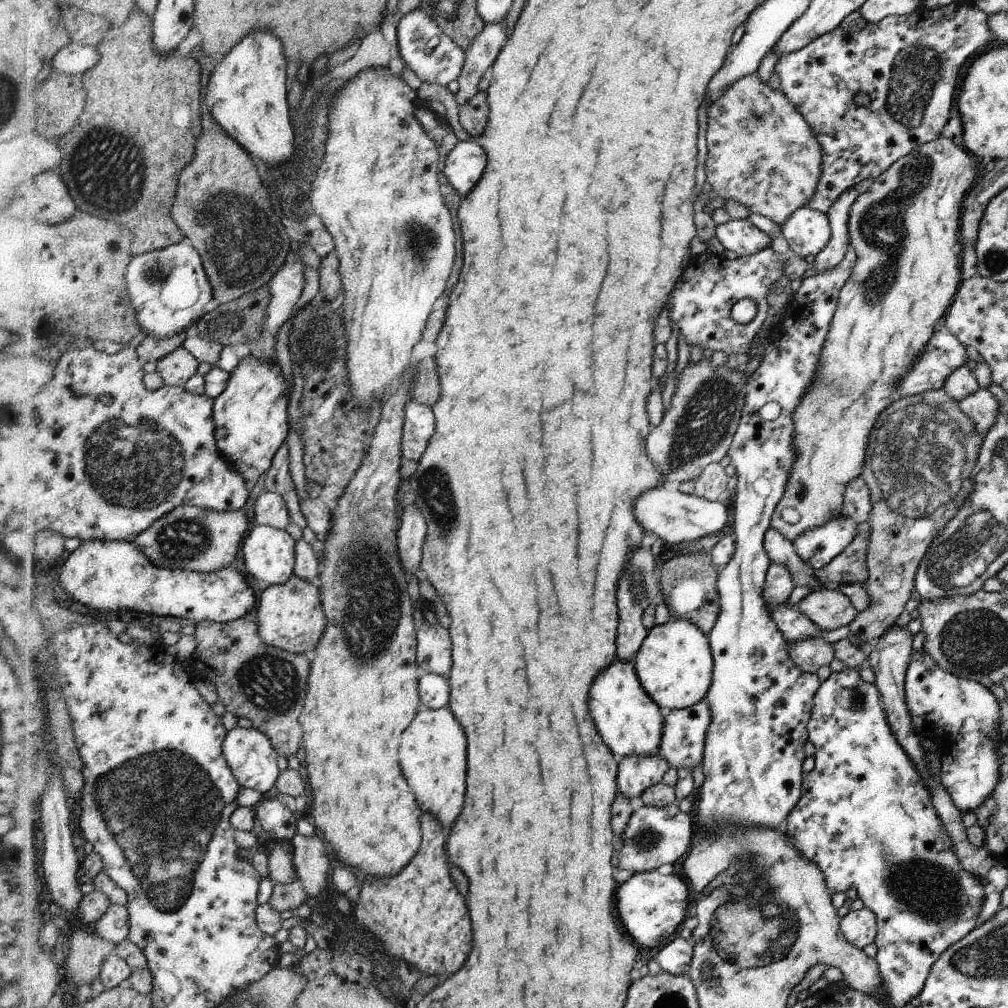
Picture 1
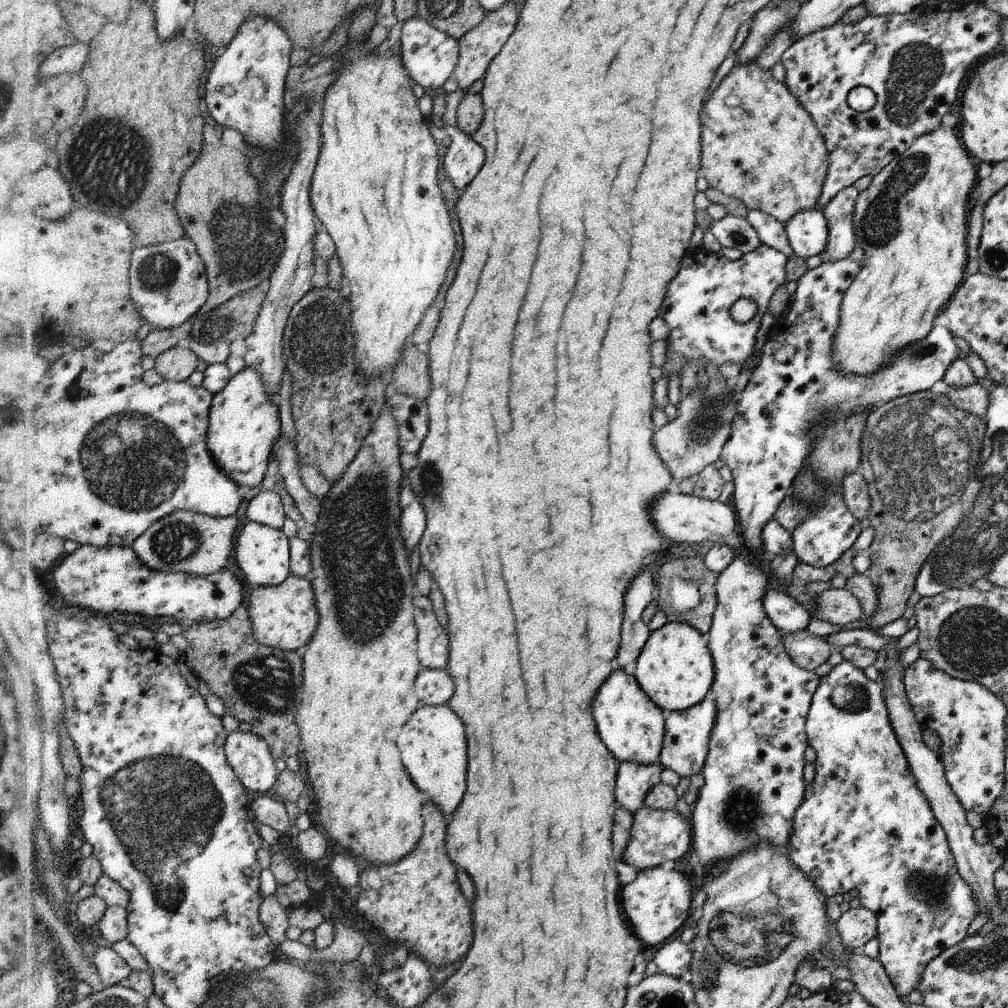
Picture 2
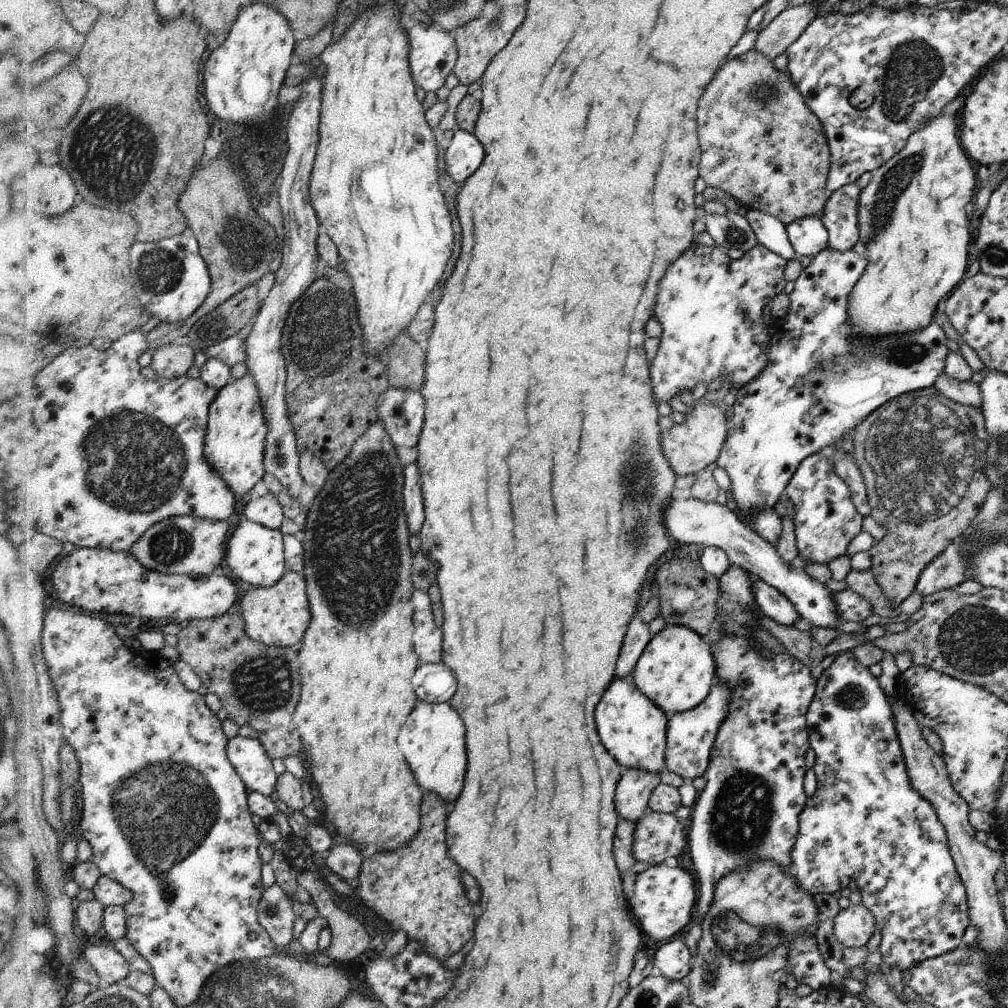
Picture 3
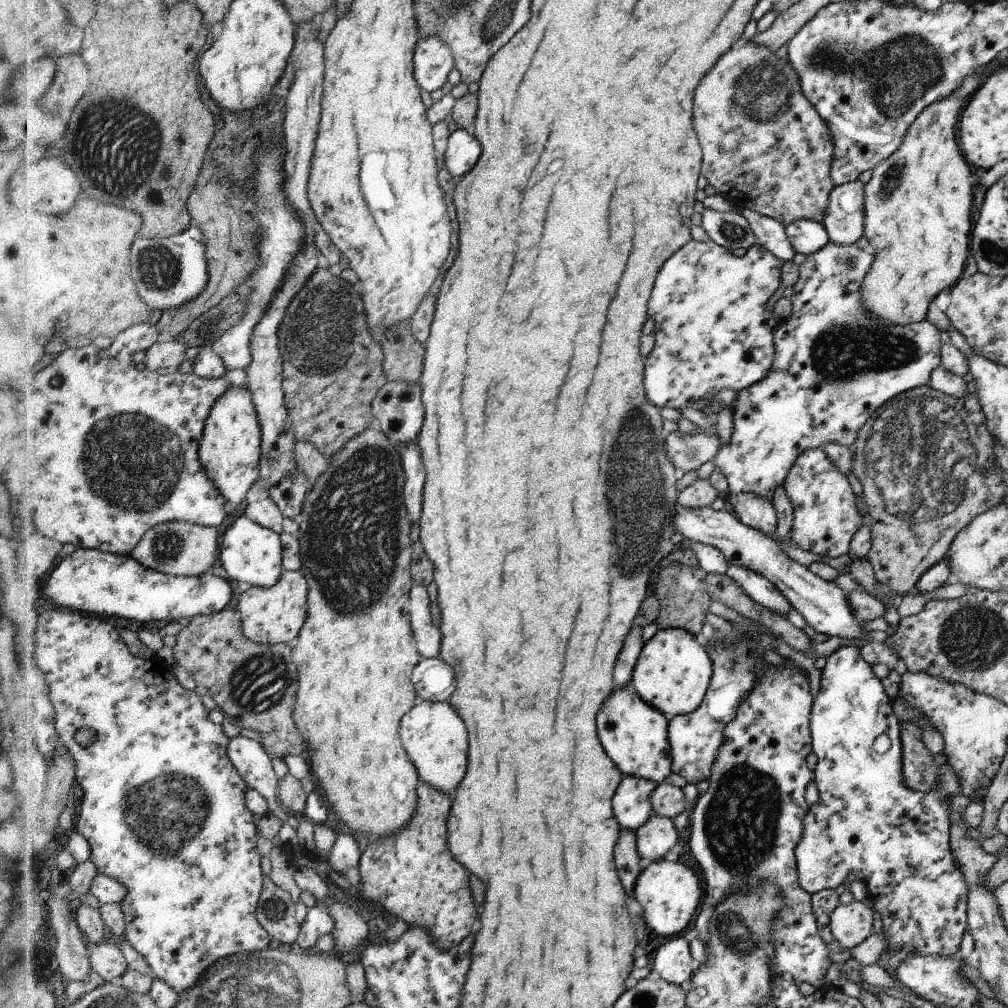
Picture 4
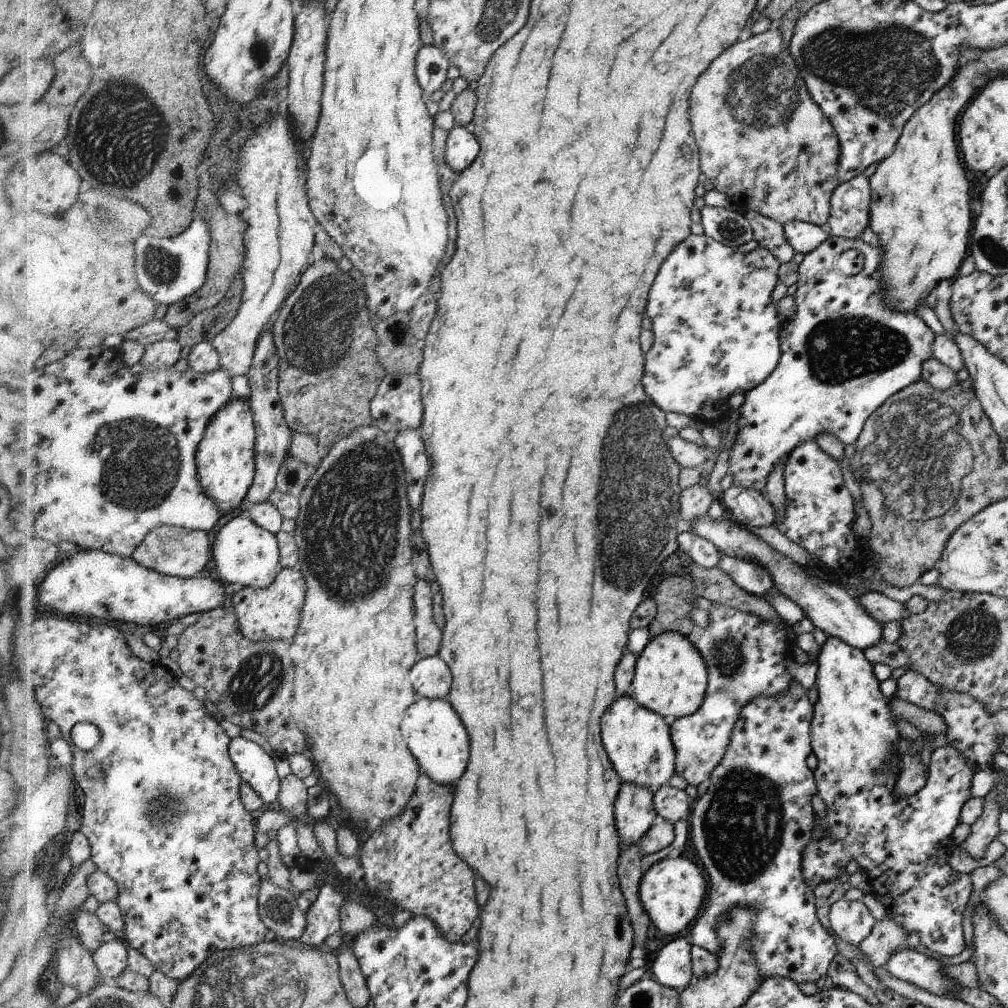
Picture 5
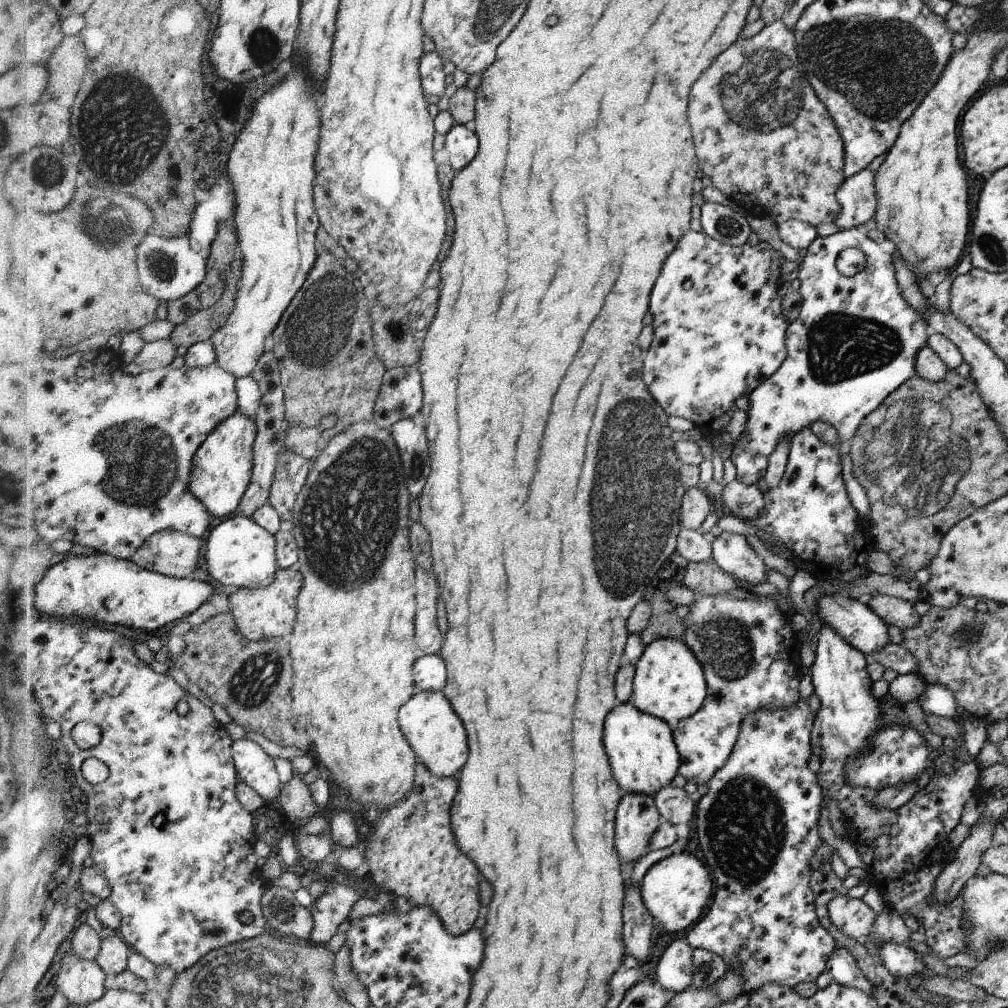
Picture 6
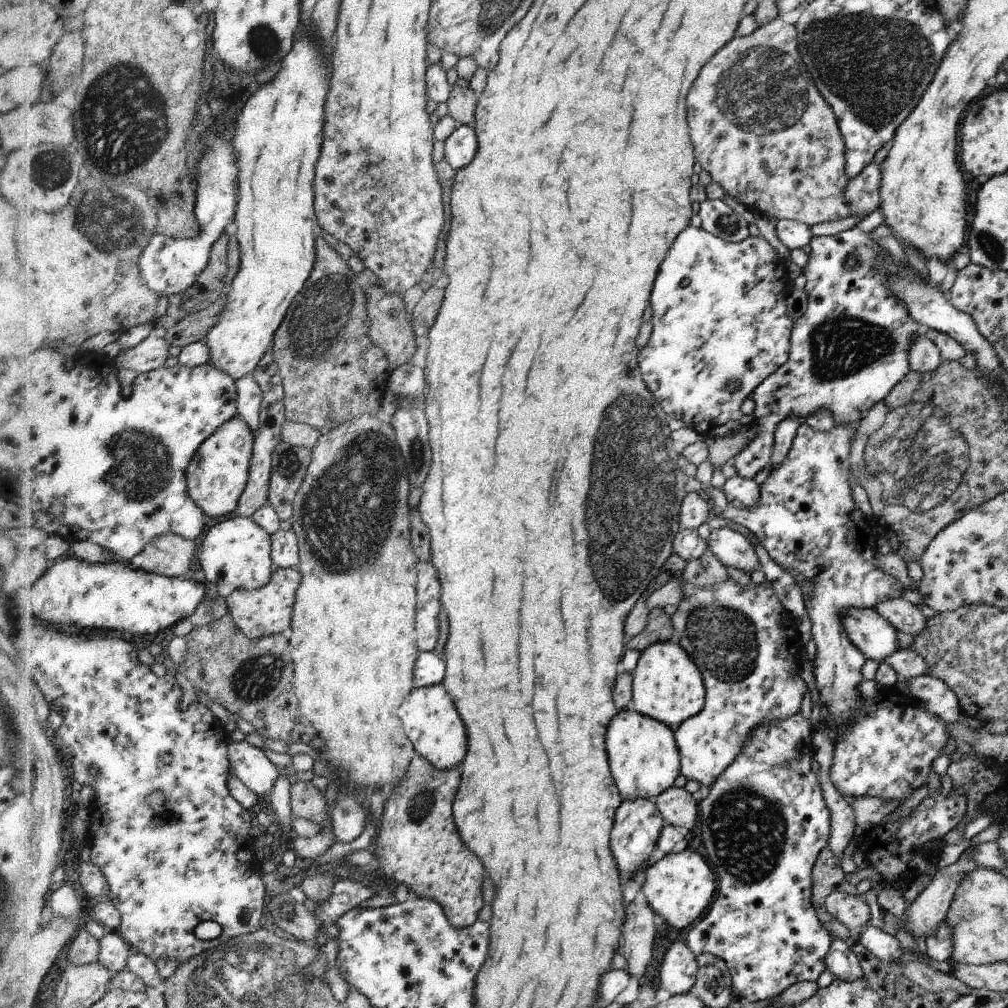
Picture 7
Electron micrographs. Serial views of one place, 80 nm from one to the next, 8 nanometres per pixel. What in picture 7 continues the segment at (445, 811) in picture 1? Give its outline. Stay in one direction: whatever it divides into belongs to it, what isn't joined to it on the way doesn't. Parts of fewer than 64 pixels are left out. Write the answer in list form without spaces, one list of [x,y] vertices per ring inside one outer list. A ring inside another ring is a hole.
[[[444,683],[415,688],[409,695],[410,702],[406,702],[406,706],[401,706],[399,716],[400,718],[406,718],[405,733],[410,734],[410,742],[413,742],[413,747],[417,754],[422,755],[431,762],[432,766],[441,771],[460,764],[464,760],[464,756],[466,756],[466,728],[464,728],[458,712],[454,710],[454,704],[446,696],[446,686],[444,686]]]

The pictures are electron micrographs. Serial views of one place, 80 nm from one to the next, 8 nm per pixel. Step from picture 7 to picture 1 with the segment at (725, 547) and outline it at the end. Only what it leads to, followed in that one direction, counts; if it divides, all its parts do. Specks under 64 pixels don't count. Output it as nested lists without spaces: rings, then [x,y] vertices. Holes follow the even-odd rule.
[[[788,602],[773,607],[770,609],[770,614],[788,643],[816,637],[833,643],[834,641],[848,638],[850,635],[847,626],[835,631],[823,631],[815,622],[811,622],[798,606],[789,605]]]

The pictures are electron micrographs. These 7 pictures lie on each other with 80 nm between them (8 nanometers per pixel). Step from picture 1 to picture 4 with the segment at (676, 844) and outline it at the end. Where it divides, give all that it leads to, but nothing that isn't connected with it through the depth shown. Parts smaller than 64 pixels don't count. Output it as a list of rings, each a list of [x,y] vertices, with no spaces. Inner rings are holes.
[[[654,814],[636,830],[637,851],[641,858],[660,861],[678,844],[680,834],[670,818]]]

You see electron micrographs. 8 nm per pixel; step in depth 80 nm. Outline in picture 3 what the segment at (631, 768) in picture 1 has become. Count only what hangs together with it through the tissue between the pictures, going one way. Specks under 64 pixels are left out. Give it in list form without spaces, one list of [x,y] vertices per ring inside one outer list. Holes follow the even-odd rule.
[[[624,768],[622,786],[618,786],[618,814],[636,824],[649,811],[649,798],[660,784],[658,773]]]

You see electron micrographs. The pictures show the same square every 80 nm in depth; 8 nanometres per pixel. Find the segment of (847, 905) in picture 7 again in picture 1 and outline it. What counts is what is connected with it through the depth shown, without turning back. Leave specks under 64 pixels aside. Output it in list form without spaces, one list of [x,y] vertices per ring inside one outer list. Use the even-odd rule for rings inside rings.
[[[866,907],[846,913],[841,917],[840,925],[845,938],[859,949],[876,941],[877,917]]]

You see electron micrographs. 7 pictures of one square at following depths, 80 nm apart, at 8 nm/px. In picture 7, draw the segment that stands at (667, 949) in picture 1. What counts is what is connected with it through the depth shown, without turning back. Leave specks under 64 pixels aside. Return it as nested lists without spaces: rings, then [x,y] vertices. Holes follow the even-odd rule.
[[[683,940],[672,943],[658,970],[660,987],[672,995],[686,994],[696,982],[696,970],[699,964],[694,958],[693,950],[690,950]]]

